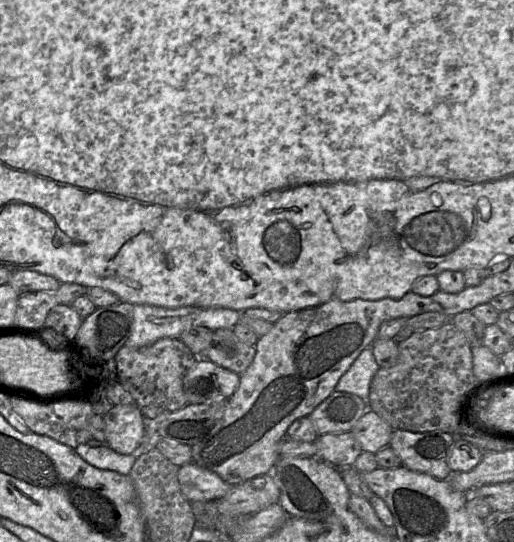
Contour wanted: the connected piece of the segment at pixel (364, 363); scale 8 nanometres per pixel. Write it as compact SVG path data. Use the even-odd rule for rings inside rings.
M371 346L365 348L340 377L334 391L355 394L365 400L368 407L370 383L379 368Z

